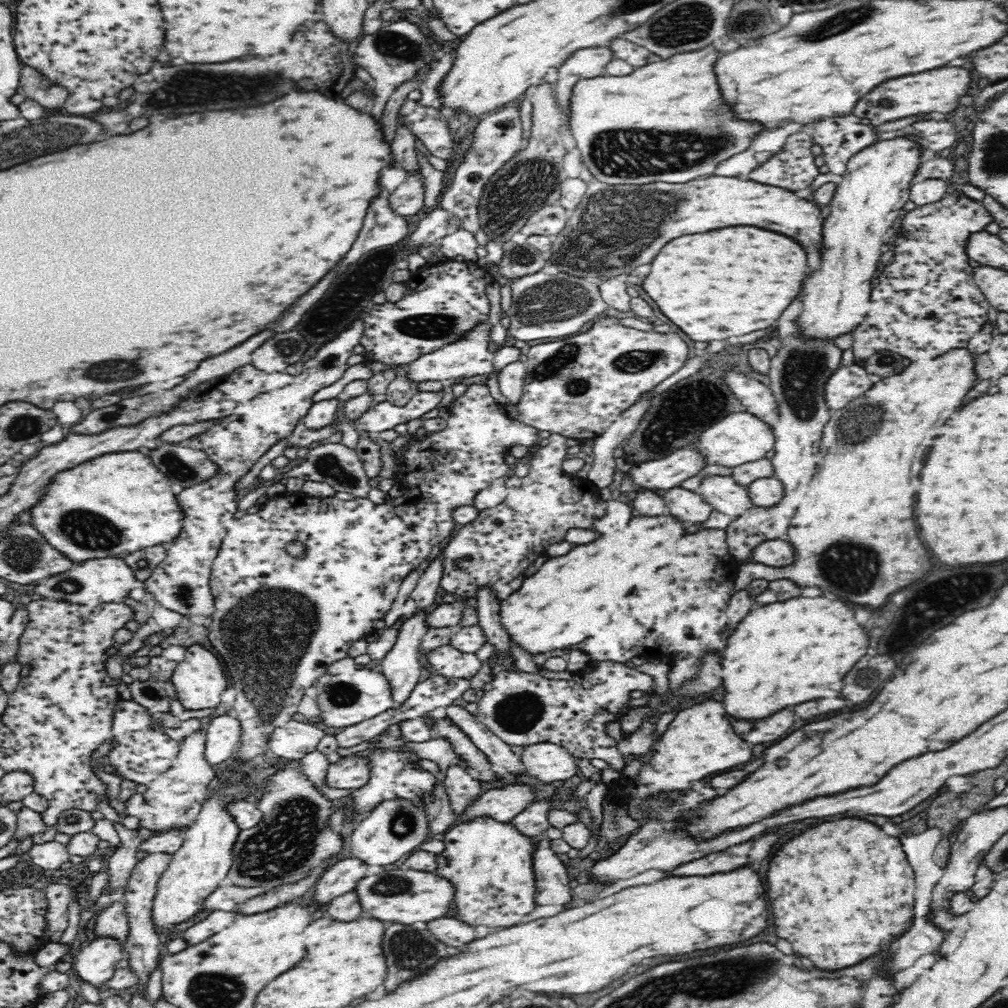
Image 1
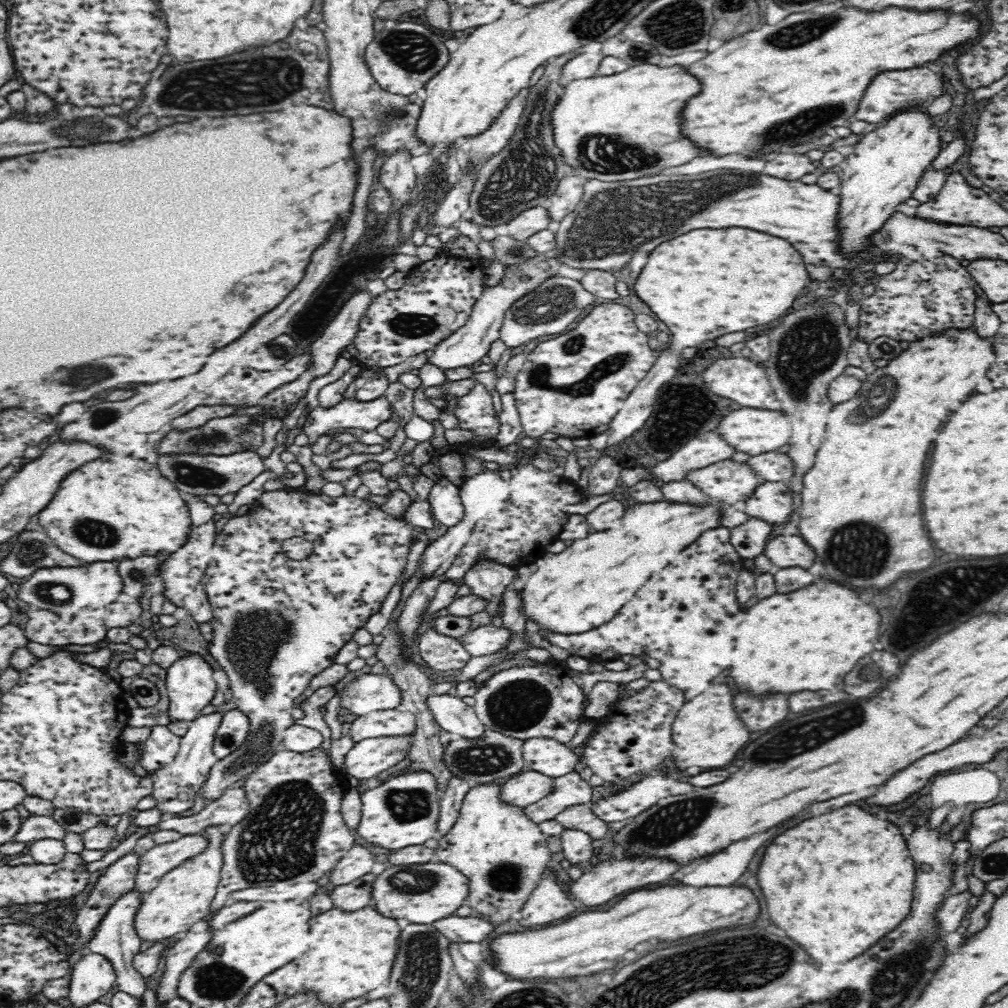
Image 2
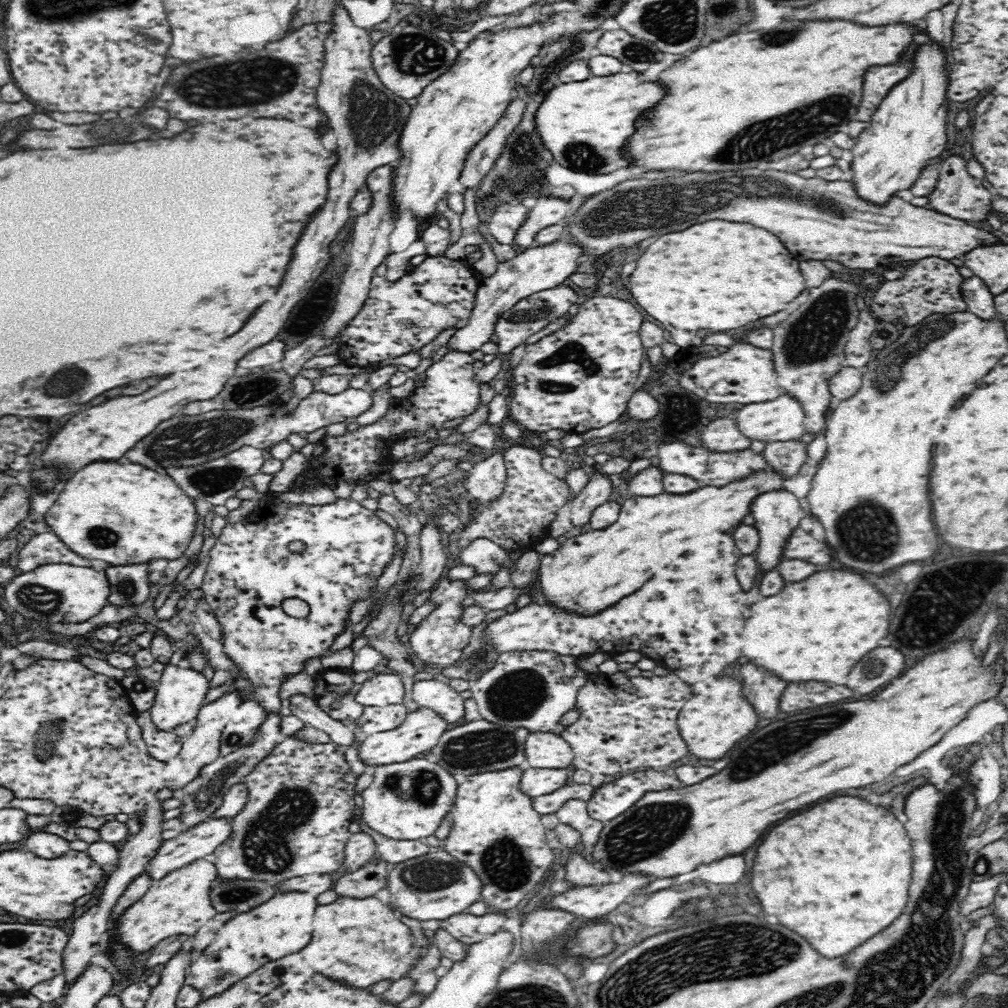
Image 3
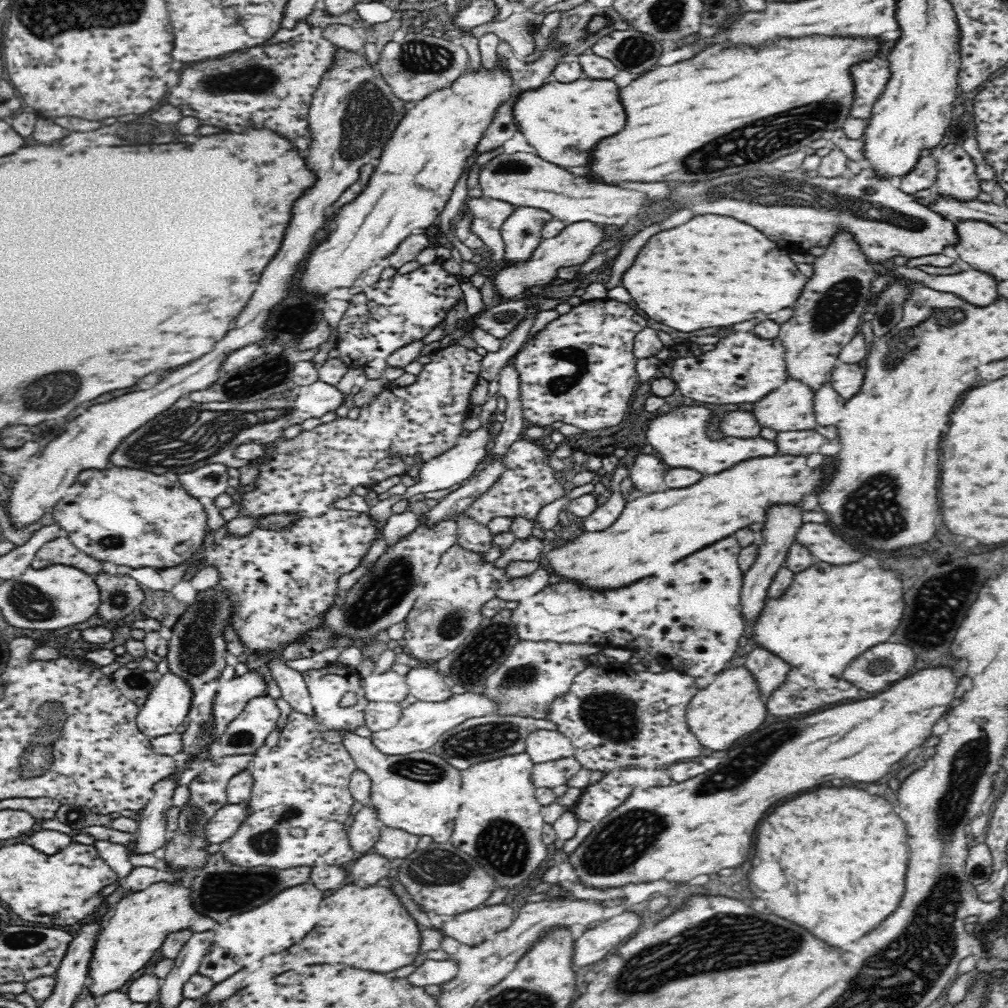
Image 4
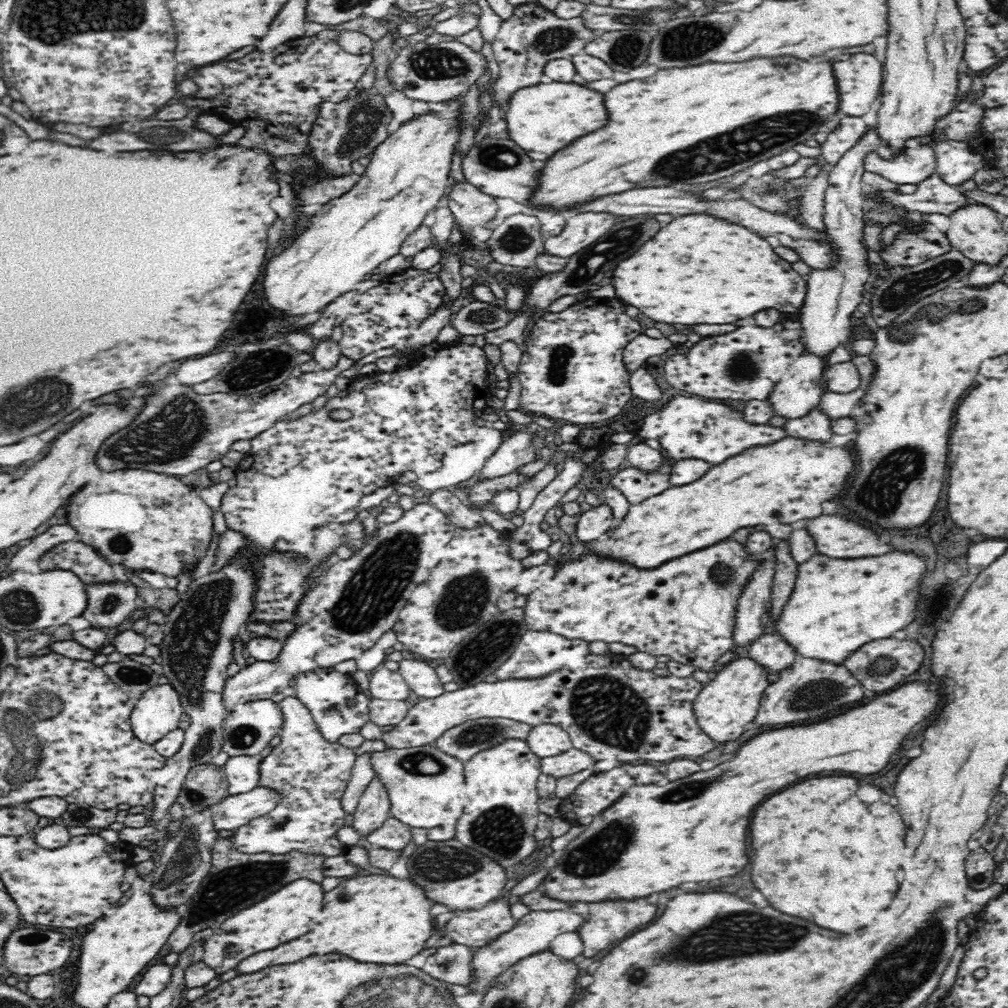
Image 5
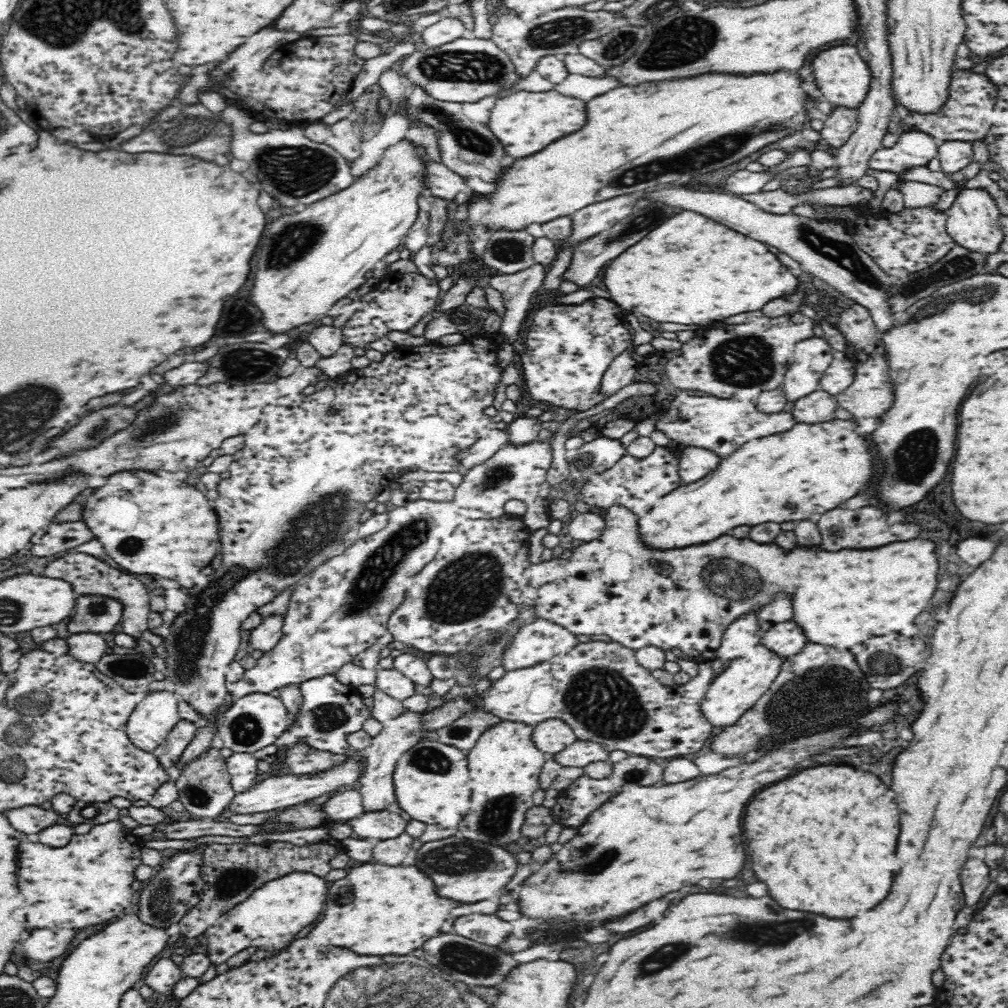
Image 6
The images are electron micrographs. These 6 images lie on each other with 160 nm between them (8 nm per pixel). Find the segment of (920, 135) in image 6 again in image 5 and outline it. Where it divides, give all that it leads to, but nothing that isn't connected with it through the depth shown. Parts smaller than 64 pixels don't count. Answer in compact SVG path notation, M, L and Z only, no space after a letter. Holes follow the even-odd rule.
M927 144L902 148L892 158L882 158L875 151L864 161L865 170L880 174L896 184L918 184L936 171L935 152Z

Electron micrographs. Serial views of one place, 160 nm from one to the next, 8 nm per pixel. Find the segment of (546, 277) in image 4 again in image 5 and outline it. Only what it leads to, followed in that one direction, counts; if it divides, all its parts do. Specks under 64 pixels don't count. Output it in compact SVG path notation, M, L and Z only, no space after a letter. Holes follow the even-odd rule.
M562 210L566 226L560 234L544 240L543 250L554 256L570 258L578 250L582 250L588 244L596 242L599 236L604 236L614 224L616 215L609 212L580 212L574 210Z

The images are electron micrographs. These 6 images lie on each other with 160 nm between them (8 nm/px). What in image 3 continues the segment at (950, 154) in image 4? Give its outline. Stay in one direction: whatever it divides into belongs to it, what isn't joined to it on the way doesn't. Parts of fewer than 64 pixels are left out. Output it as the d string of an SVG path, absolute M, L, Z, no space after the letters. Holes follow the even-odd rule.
M952 154L943 160L941 160L939 169L939 178L936 188L928 195L929 203L928 206L935 211L946 214L950 217L969 222L973 224L976 221L985 220L988 216L988 212L992 212L992 198L993 191L985 183L985 181L977 180L972 177L966 169L966 160L958 154Z

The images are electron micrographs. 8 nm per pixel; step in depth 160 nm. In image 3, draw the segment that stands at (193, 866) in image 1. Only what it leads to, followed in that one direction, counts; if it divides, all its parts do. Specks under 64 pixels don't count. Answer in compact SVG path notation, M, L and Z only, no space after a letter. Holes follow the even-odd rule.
M201 858L169 872L153 885L130 908L114 919L109 929L109 943L104 948L105 956L114 965L113 954L118 947L128 947L132 956L152 950L164 938L185 936L192 938L202 926L216 920L217 911L210 901L210 884L216 878L217 868L211 858Z

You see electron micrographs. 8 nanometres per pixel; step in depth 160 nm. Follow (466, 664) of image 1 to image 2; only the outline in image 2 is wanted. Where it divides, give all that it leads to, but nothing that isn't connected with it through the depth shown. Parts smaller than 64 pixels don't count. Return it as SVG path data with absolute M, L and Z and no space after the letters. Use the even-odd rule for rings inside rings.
M435 624L417 636L417 639L418 652L426 666L442 674L459 671L472 657L460 638L438 632Z

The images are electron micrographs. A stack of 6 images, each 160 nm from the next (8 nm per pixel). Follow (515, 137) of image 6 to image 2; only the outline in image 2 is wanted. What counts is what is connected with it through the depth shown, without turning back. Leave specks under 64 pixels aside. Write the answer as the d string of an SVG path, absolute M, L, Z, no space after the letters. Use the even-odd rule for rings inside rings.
M652 64L628 67L620 74L594 76L574 80L562 87L562 94L550 112L552 138L568 169L578 170L579 176L602 181L634 180L642 176L654 176L668 166L680 166L692 158L704 156L700 148L680 134L680 112L696 92L700 92L698 80L690 78L682 66L660 68Z

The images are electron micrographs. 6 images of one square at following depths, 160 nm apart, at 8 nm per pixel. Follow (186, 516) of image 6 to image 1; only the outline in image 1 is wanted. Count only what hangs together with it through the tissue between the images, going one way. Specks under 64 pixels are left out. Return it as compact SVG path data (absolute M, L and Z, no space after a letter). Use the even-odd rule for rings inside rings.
M140 452L106 454L72 470L60 472L38 504L28 511L31 512L32 524L40 534L73 563L108 556L117 558L164 542L172 543L180 534L185 517L166 476L162 476L162 472L152 466L150 458L142 456Z

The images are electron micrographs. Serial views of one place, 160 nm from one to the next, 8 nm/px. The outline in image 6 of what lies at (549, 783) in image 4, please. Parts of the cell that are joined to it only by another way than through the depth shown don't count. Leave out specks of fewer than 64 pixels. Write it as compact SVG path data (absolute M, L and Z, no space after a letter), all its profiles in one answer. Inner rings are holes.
M580 739L554 755L562 766L578 766L578 768L582 768L590 762L596 762L596 760L609 761L609 756L610 750L605 744Z

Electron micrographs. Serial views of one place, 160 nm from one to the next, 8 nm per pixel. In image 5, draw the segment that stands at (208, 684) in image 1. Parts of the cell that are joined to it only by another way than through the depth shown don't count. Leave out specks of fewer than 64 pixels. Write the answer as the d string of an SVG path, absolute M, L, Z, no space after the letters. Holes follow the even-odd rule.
M170 683L149 688L131 712L132 732L138 740L153 745L179 727L183 708Z

